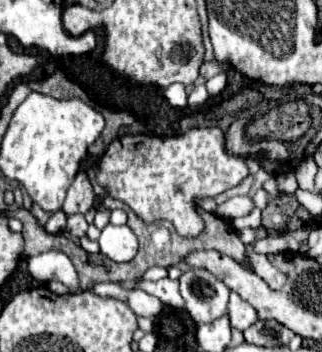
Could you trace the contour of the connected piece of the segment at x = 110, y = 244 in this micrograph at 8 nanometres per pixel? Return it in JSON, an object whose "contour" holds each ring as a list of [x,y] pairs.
{"contour":[[[105,226],[99,236],[99,246],[105,256],[115,262],[129,262],[137,254],[137,236],[129,226]]]}

